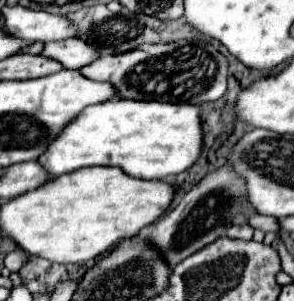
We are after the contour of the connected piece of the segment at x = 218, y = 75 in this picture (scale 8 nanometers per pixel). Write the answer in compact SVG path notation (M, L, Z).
M178 40L170 44L142 44L138 50L130 50L116 56L102 56L98 62L82 68L82 74L90 80L106 80L118 88L118 98L132 100L158 100L158 102L174 102L174 104L206 104L218 100L228 86L228 58L210 42L196 40Z

